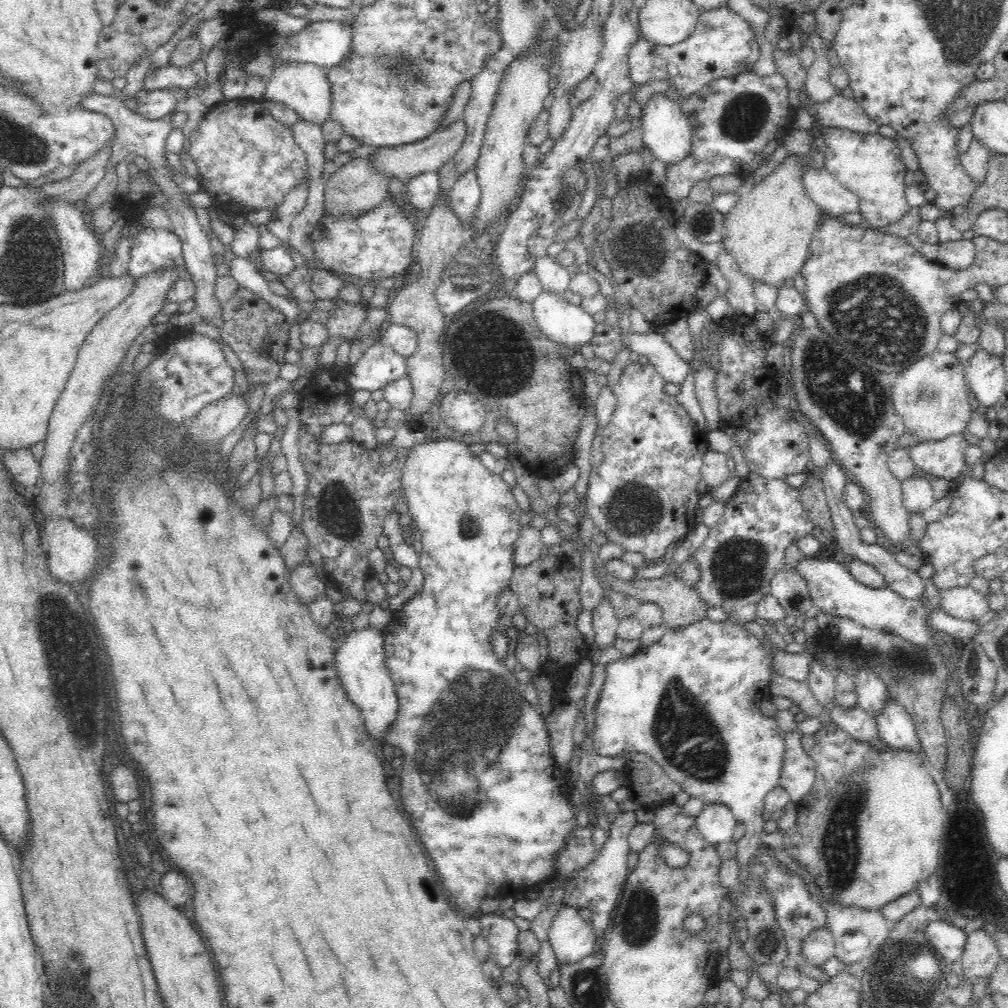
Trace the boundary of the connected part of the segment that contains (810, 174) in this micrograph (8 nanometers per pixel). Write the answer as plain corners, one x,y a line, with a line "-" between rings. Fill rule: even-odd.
808,165
803,181
808,196
821,208
824,215
843,218
851,212
859,212
859,198
842,186
825,167
814,170

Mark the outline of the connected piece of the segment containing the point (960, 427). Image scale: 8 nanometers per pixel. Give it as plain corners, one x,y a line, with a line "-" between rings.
935,351
897,374
891,397
907,431
924,443
940,441
966,430
972,412
968,392
963,366
958,363
957,356

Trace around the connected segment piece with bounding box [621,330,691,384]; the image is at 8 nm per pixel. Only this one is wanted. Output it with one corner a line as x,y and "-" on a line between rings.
630,330
627,336
621,334
621,344
623,349
628,349
630,353
648,357
649,363
656,368
666,383
682,384
691,370
690,362
681,360
674,348
656,332
638,334

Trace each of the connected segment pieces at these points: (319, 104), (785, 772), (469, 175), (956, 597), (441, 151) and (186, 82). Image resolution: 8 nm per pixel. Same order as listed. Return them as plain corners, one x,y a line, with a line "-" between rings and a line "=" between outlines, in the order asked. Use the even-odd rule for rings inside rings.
306,63
276,65
260,100
282,103
296,112
302,121
310,121
321,126
331,115
331,88
330,81
326,78
326,69
=
798,727
782,734
785,752
779,788
796,804
810,793
816,781
816,763
802,747
802,734
=
476,162
462,174
457,175
449,195
449,203
452,210
459,216
463,227
468,228
472,210
476,210
476,204
480,200
480,185
477,179
=
972,586
942,591
936,603
950,616
967,621
981,621
992,610
988,597
981,595
=
457,120
441,131
434,131
421,141
393,147
379,147
375,154
368,157
373,165
387,177
394,176
406,184
412,176
420,172
437,172
439,168
442,168
442,165
457,153
460,144
464,142
464,134
466,134
466,123
464,120
=
166,64
162,68
148,68
146,78
142,82
145,90
152,91
160,88
182,87
193,88
198,82
198,76
189,67

